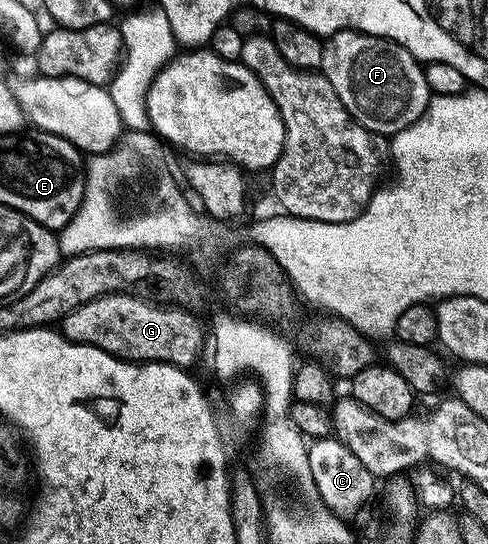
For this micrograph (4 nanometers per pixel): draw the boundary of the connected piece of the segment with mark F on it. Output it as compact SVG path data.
M341 30L325 39L320 72L328 84L332 84L336 96L340 96L340 104L344 104L351 118L375 136L393 136L417 124L432 97L423 63L412 57L400 44L389 42L387 38L363 34L361 30Z

